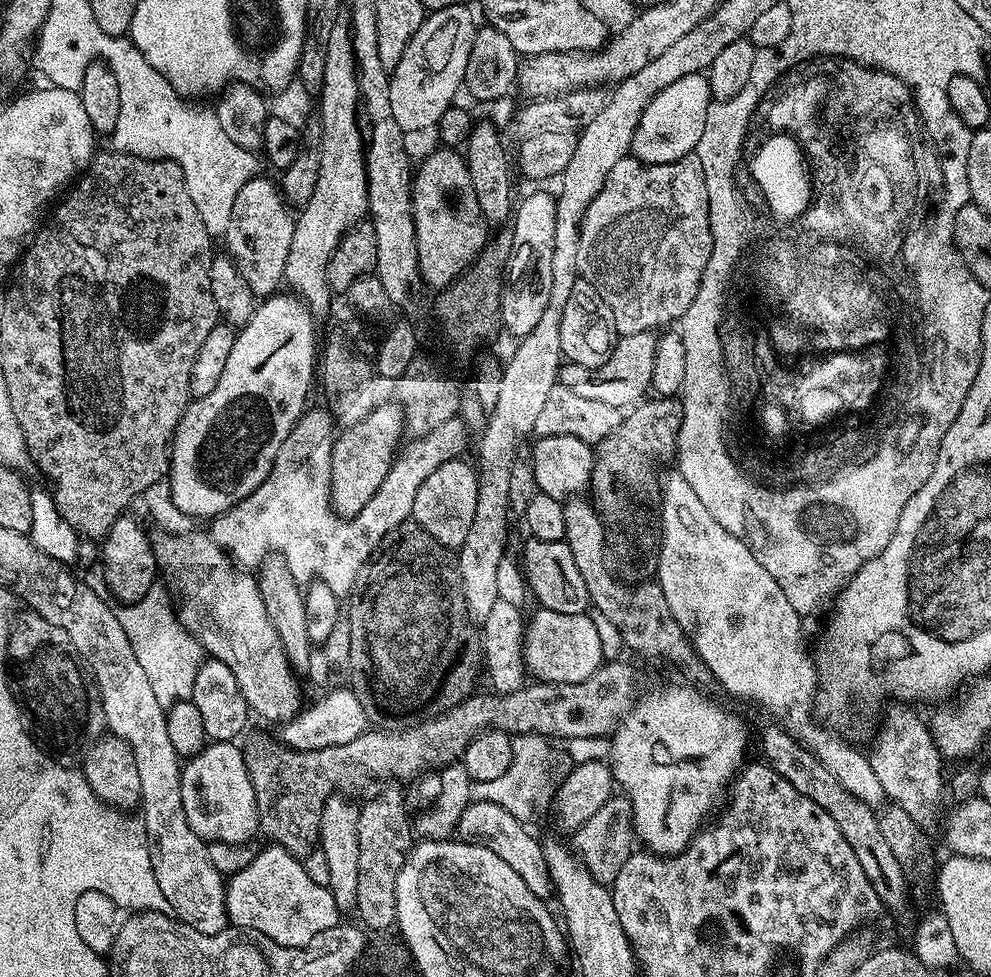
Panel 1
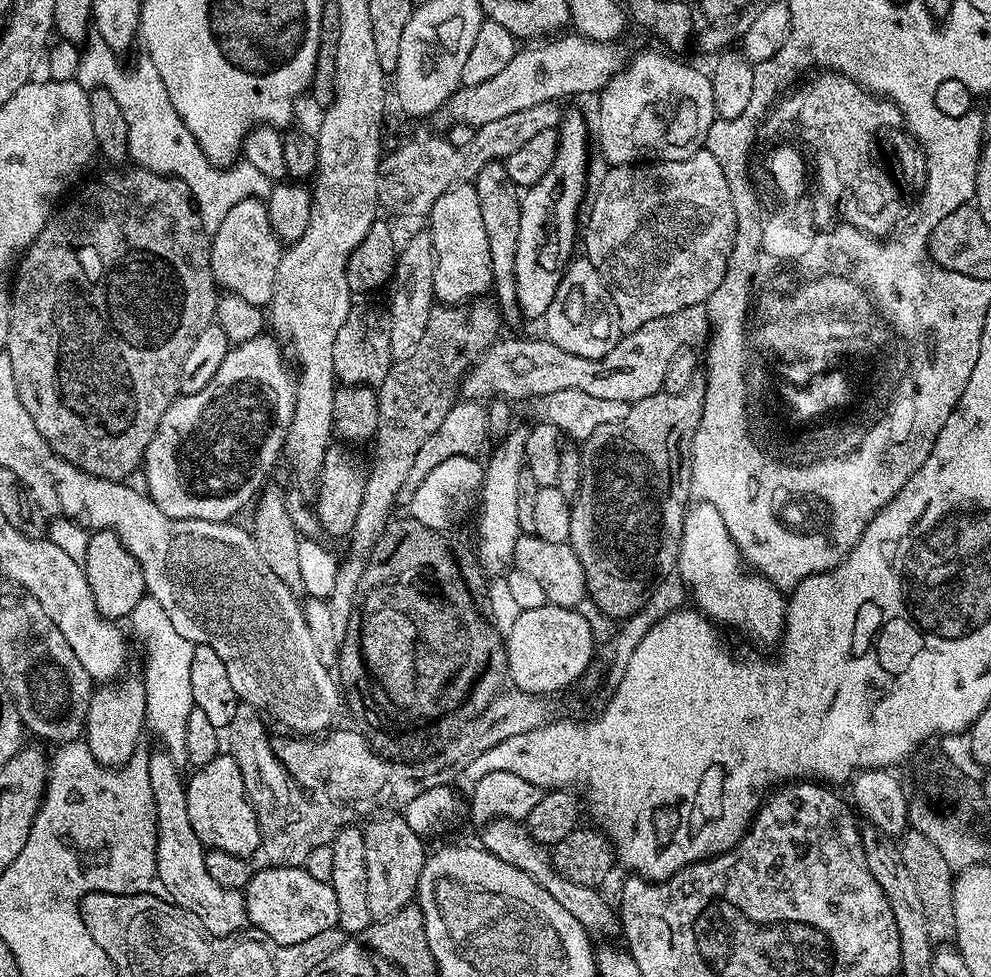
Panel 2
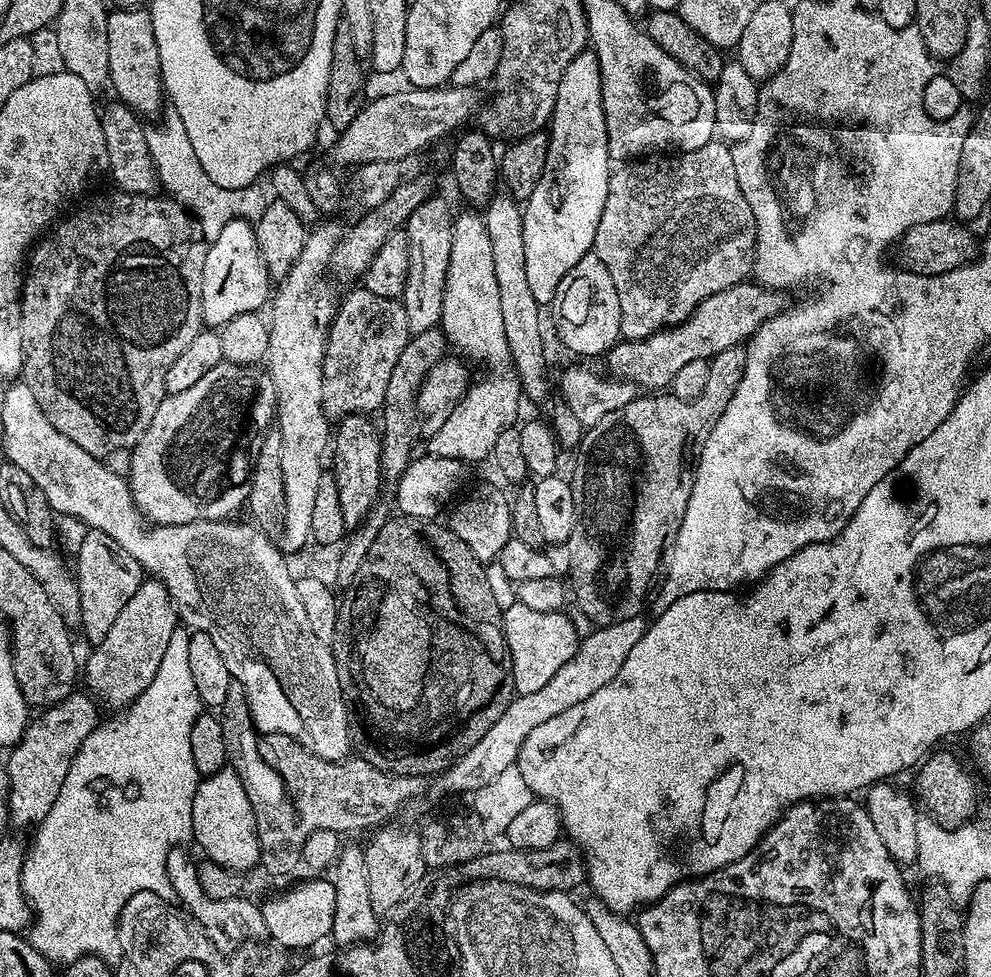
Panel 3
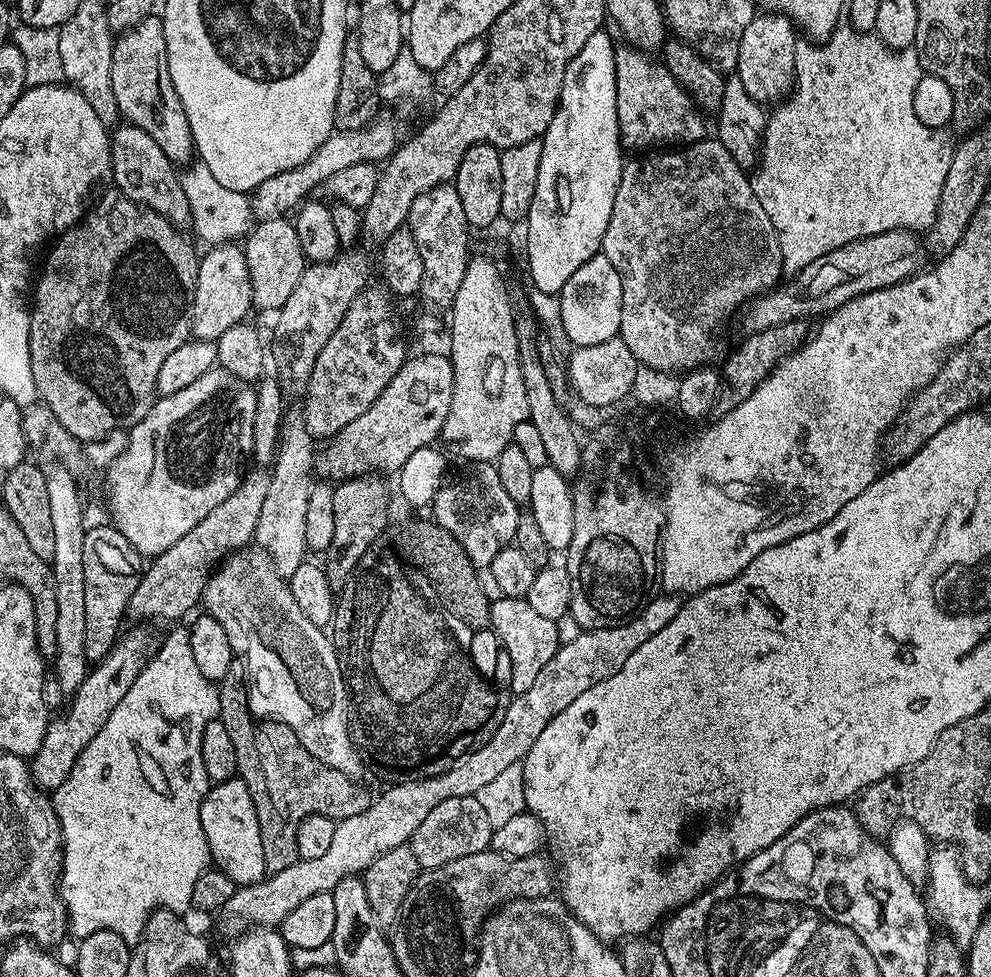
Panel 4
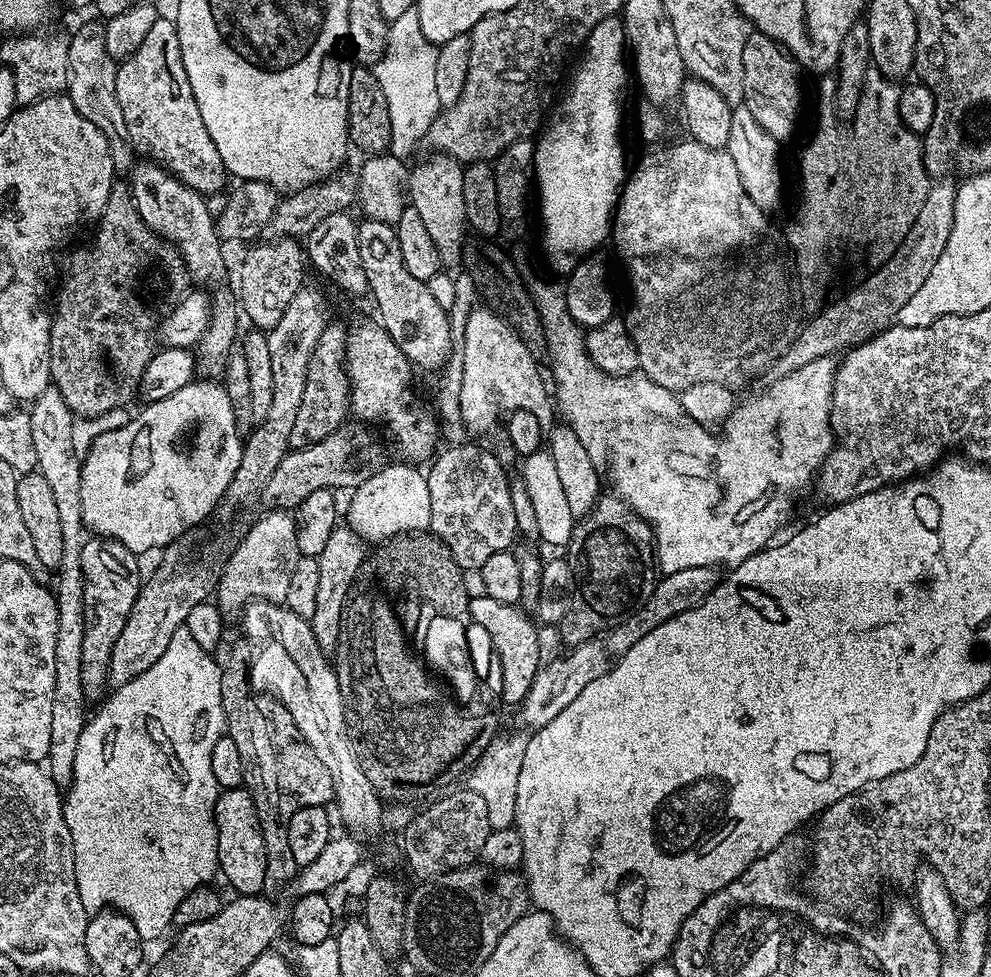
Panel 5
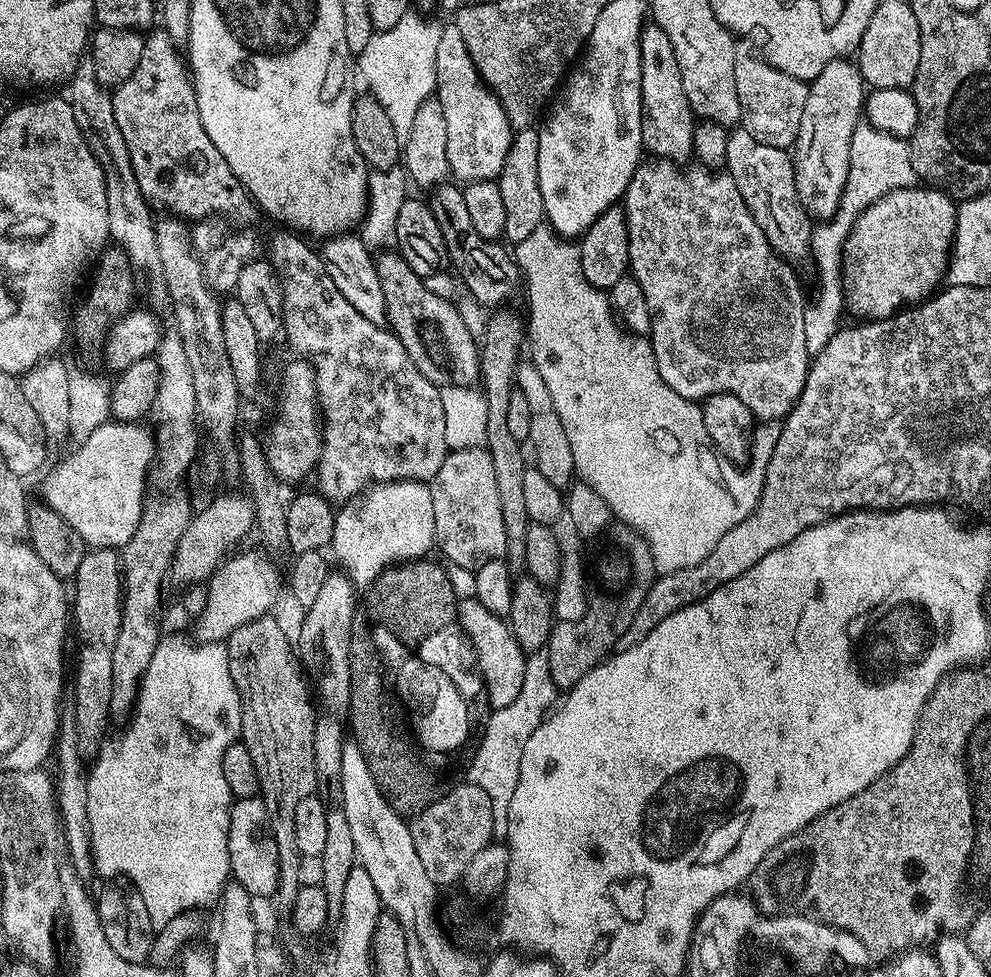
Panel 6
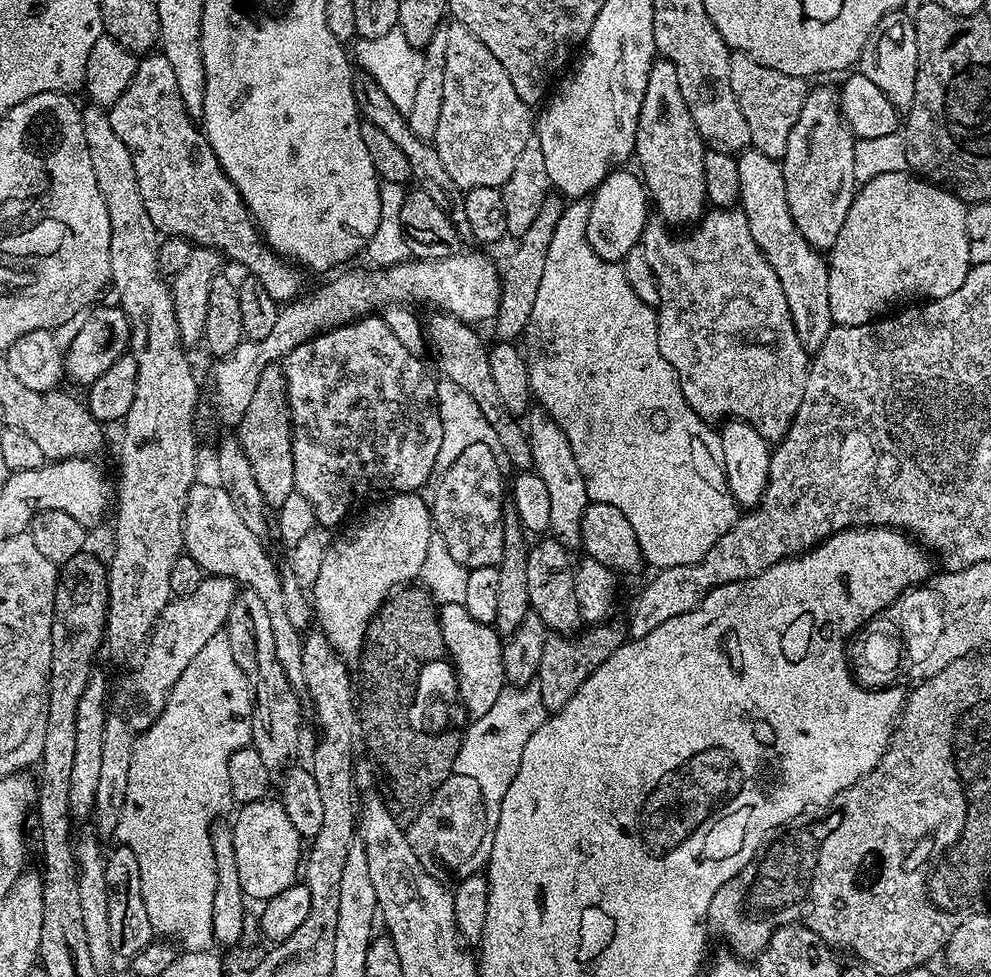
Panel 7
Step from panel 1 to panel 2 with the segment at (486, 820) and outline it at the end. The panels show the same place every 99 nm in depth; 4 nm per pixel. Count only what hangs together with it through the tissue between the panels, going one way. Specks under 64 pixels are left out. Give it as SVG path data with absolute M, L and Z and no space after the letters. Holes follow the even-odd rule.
M492 820L483 825L479 831L479 847L490 854L494 854L494 858L502 858L502 862L528 874L534 882L538 882L538 886L542 886L542 890L546 890L546 894L550 894L550 898L555 898L568 913L574 914L574 918L578 918L578 922L589 934L596 934L600 928L604 938L612 938L608 936L617 935L620 932L617 909L613 905L611 908L599 896L601 893L597 889L590 886L578 886L578 882L570 882L570 878L558 874L558 870L552 865L549 849L534 838L530 838L530 834L523 823L515 820Z

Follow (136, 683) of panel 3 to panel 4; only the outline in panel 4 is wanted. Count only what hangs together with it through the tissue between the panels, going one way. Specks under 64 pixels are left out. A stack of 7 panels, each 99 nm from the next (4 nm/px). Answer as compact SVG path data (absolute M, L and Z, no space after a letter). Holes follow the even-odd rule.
M264 470L256 471L260 472L245 471L240 484L234 490L234 494L230 494L230 498L226 498L226 502L222 502L222 506L214 506L214 510L210 510L210 514L206 514L206 518L202 518L202 522L198 522L198 526L194 526L194 530L190 530L190 534L182 534L182 538L178 538L178 542L174 542L174 546L170 546L170 550L166 550L161 556L155 557L149 563L152 565L143 569L140 584L134 590L128 603L128 616L131 619L183 621L180 619L195 604L201 603L204 585L213 569L225 558L231 556L233 552L247 549L253 543L258 526L258 517L262 515L262 502L266 502L266 490L270 490L269 473Z

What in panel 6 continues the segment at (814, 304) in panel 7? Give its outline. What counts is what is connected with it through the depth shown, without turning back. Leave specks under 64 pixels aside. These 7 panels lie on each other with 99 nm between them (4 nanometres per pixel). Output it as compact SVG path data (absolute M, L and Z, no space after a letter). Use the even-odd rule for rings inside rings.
M736 130L728 137L726 146L726 171L734 178L742 202L754 214L754 222L762 226L766 242L776 253L789 262L797 262L809 255L811 236L814 231L813 217L800 204L794 182L794 166L791 155L785 149L766 146L750 133Z

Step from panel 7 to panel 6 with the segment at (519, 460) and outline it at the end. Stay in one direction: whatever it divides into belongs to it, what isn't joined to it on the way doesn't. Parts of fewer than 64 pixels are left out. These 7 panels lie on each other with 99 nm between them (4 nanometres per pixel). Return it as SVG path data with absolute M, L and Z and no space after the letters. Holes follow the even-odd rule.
M384 250L375 257L378 282L382 290L382 298L386 300L386 324L402 342L406 354L410 354L410 362L426 374L430 383L437 386L443 385L467 385L472 386L480 380L480 349L478 340L471 330L467 328L459 316L457 305L446 297L439 296L432 288L427 288L425 281L400 256L399 251Z

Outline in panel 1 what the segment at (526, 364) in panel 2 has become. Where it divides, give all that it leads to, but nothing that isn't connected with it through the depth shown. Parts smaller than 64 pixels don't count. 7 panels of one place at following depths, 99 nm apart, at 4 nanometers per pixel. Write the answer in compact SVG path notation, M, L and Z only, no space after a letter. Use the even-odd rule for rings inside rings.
M655 331L620 336L612 345L610 358L606 358L602 366L591 368L571 362L565 363L559 372L558 382L581 398L591 398L593 402L606 402L606 406L614 406L621 410L627 409L643 401L652 387L657 339Z

